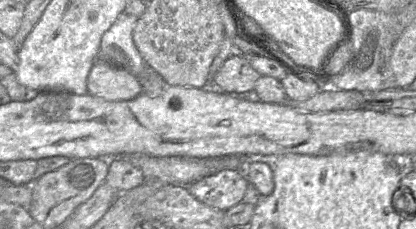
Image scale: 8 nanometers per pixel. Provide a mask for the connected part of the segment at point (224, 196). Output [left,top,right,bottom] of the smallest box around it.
[187,170,249,211]

